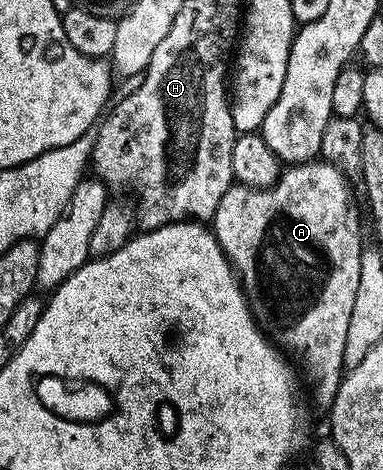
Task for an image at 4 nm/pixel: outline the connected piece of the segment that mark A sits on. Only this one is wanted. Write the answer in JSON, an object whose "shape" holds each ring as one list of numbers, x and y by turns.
{"shape":[[315,158,306,164,287,167,271,188,250,188,246,184,237,182,231,184,228,194,220,198,220,206,216,206,216,214,212,221,213,234,218,239,218,244,224,250,224,254,229,258,230,265,234,267,234,274,238,277,242,291,246,293,250,310,254,313,258,327,268,333,279,349,285,350,293,357,301,371,302,368,306,371,307,378,314,383,314,400,322,407,322,410,329,409,331,402,336,398,336,390,344,375,344,346,347,345,348,322,351,321,356,290,359,289,361,254,364,249,362,220,358,217,358,204,354,201,354,192,350,189,350,184,351,181,335,164,328,164,321,158]]}

